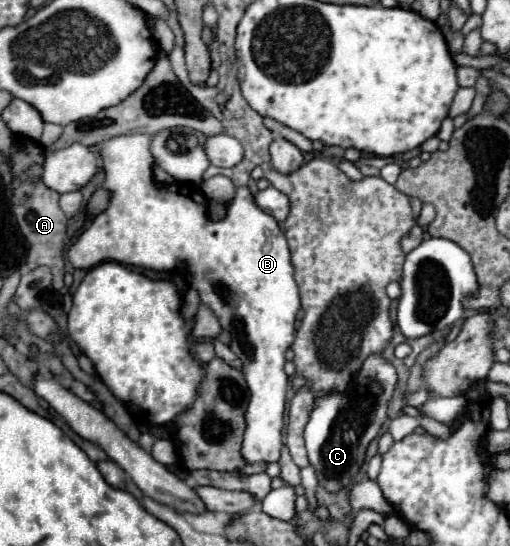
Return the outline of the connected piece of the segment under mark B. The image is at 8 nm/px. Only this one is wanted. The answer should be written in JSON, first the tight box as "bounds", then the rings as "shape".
{"bounds":[67,134,299,464],"shape":[[[129,134],[105,140],[105,144],[91,146],[89,150],[99,154],[101,170],[105,172],[103,188],[111,192],[107,210],[103,210],[91,226],[77,238],[67,250],[67,258],[73,268],[89,270],[101,262],[119,262],[125,266],[137,266],[145,270],[167,272],[183,266],[191,274],[191,286],[199,292],[201,304],[205,304],[219,320],[223,332],[229,332],[229,348],[241,360],[241,372],[249,386],[251,398],[245,410],[245,434],[241,444],[241,458],[247,464],[279,462],[283,448],[283,412],[289,376],[285,374],[285,352],[295,340],[295,316],[299,310],[299,292],[293,280],[293,266],[289,260],[289,248],[279,224],[267,212],[257,208],[249,188],[239,188],[235,200],[227,207],[227,216],[221,222],[211,222],[205,216],[205,196],[193,184],[169,184],[157,186],[153,180],[153,154],[149,152],[151,136]]]}

